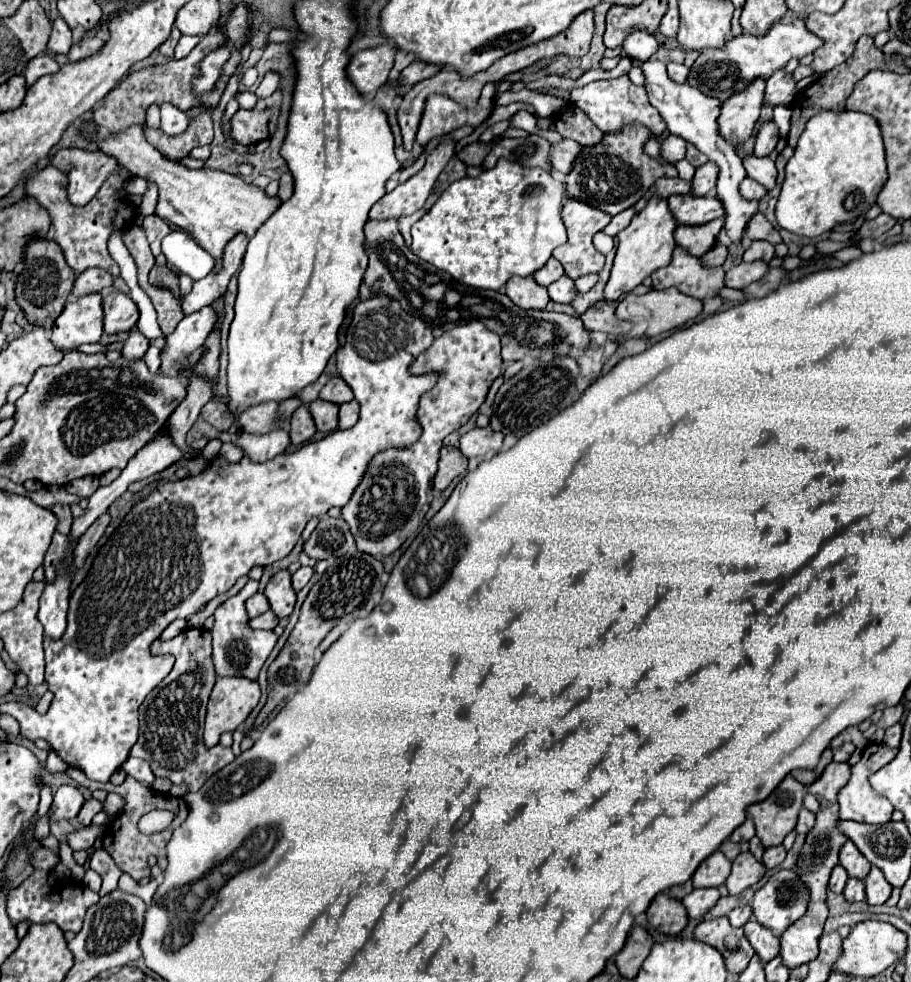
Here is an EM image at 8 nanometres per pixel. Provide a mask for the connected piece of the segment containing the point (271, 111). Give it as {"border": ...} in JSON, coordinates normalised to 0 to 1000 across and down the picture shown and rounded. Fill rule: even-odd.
{"border":[[[302,92],[295,100],[286,100],[280,106],[280,110],[276,112],[265,110],[254,124],[256,141],[265,147],[280,147],[300,141],[304,132],[304,120],[308,114],[308,102],[311,94]]]}

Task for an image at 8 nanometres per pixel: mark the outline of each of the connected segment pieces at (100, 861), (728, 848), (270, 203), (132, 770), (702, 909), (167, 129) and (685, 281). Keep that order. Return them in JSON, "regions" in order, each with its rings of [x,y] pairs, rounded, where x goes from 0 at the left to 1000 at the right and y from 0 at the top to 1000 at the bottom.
{"regions":[[[[113,864],[102,868],[98,882],[100,882],[100,886],[104,886],[113,894],[113,902],[109,906],[111,912],[117,908],[124,908],[128,904],[128,896],[133,892],[133,886],[128,884],[128,880],[122,876],[122,872]]],[[[796,855],[789,866],[791,866],[794,870],[798,870],[800,876],[807,876],[813,868],[820,868],[820,866],[822,866],[822,857],[811,857],[811,859],[807,859],[807,857],[802,857],[802,855]]],[[[144,128],[131,136],[120,136],[115,141],[109,141],[109,151],[122,159],[126,159],[131,163],[131,167],[135,167],[146,179],[155,179],[155,181],[164,181],[168,185],[172,185],[175,189],[175,208],[172,208],[172,218],[181,224],[186,224],[188,228],[201,232],[203,236],[207,236],[234,263],[236,263],[236,273],[234,277],[240,277],[245,271],[245,255],[249,251],[249,246],[254,242],[258,242],[260,238],[269,238],[271,242],[278,242],[282,232],[306,212],[308,204],[306,200],[293,200],[291,193],[286,193],[284,189],[278,187],[269,187],[269,183],[265,179],[256,179],[243,173],[207,173],[203,169],[199,169],[196,165],[190,163],[181,163],[177,159],[175,153],[170,153],[157,138],[155,128]]],[[[142,771],[142,774],[137,774],[135,780],[133,780],[139,789],[145,790],[153,796],[166,800],[170,796],[170,788],[166,786],[164,776],[155,774],[153,772]]],[[[769,904],[754,910],[748,919],[752,921],[756,935],[772,935],[787,921],[787,916],[789,916],[787,904]]],[[[177,106],[177,130],[186,138],[194,138],[203,134],[207,122],[201,112],[192,110],[190,106]]],[[[748,251],[741,253],[739,265],[734,271],[723,273],[723,277],[715,279],[717,293],[743,293],[745,297],[774,305],[789,301],[789,295],[796,293],[796,277],[794,273],[772,273],[769,265],[759,261]]]]}

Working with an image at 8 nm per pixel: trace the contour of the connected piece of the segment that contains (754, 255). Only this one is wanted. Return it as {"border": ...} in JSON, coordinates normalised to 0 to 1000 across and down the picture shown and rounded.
{"border":[[[829,244],[829,246],[818,255],[818,261],[816,261],[818,267],[827,267],[827,265],[845,267],[846,263],[851,263],[851,251],[844,248],[844,246],[838,246],[838,244]]]}

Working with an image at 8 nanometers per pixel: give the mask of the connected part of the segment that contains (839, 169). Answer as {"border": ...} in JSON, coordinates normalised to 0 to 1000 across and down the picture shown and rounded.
{"border":[[[939,112],[899,114],[886,124],[884,134],[879,136],[873,149],[873,157],[862,169],[862,185],[851,214],[853,226],[857,232],[866,236],[895,242],[917,232],[919,228],[936,226],[943,218],[950,218],[954,210],[960,208],[958,200],[963,200],[971,183],[974,183],[974,167],[971,167],[971,149],[969,149],[965,124],[958,118]]]}

